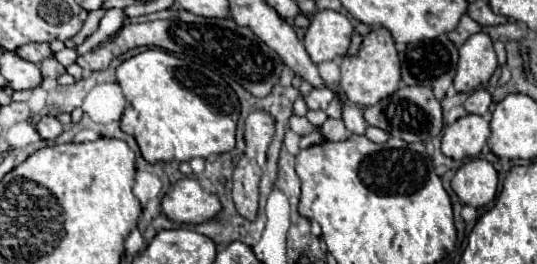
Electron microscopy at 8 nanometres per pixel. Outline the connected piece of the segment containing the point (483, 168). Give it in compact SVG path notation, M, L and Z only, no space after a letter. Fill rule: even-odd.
M486 159L466 161L452 179L452 189L462 203L482 207L494 201L498 189L498 173Z

